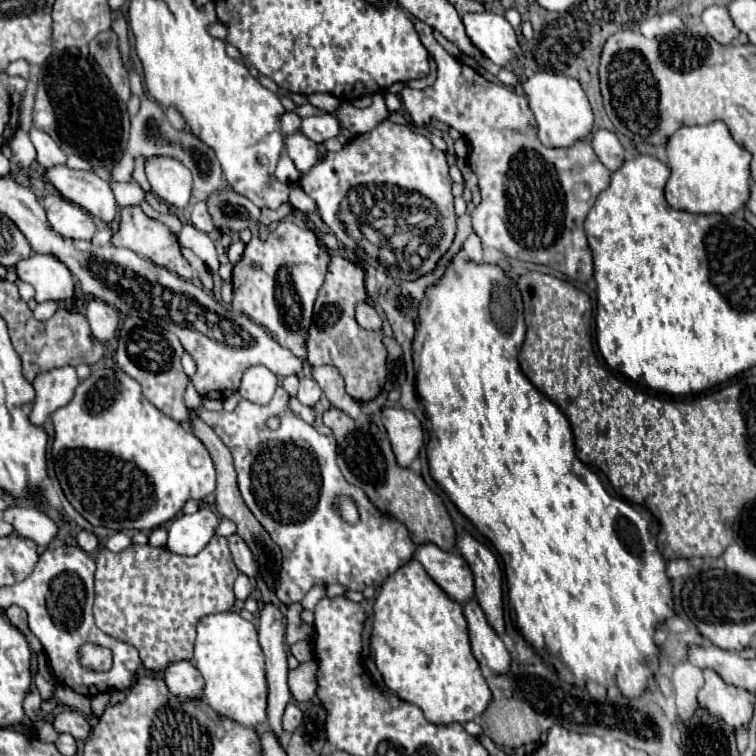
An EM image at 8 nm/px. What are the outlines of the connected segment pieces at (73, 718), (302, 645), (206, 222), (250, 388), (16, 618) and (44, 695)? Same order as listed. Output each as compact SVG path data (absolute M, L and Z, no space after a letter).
M64 710L54 718L53 726L56 732L68 732L76 740L84 740L90 734L90 724L86 716L78 710Z
M306 640L292 644L290 651L299 661L299 663L306 662L310 660L310 658L314 658L314 650L312 650L312 644L310 644L310 642L306 642Z
M196 202L196 204L192 206L190 220L192 220L192 224L194 224L198 230L202 230L202 232L212 232L212 230L214 230L212 218L210 218L204 202Z
M250 366L242 376L242 384L238 392L242 394L242 398L250 402L268 404L276 386L278 386L278 378L266 366Z
M10 606L10 608L6 608L6 616L8 616L8 620L10 620L18 630L26 632L28 624L26 624L26 612L24 612L22 608L18 608L18 606Z
M39 673L35 674L34 682L37 689L39 690L42 700L48 699L53 692L54 686L52 686L52 684L50 684Z

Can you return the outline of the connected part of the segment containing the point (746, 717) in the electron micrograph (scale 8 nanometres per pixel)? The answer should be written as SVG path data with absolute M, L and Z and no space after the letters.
M704 670L704 686L698 692L698 702L726 724L738 728L750 722L754 708L754 694L740 686L722 682L714 670Z

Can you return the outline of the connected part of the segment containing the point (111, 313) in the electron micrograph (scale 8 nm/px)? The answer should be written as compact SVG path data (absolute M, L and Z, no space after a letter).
M90 298L86 304L86 318L90 322L92 334L100 340L106 342L114 336L118 328L118 310L108 306L106 302L98 302L96 298Z

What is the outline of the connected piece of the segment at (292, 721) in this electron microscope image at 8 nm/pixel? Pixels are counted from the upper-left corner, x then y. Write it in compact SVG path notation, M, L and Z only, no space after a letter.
M288 704L286 712L284 712L284 720L282 720L284 732L292 734L300 726L300 722L302 722L302 710L296 704Z

